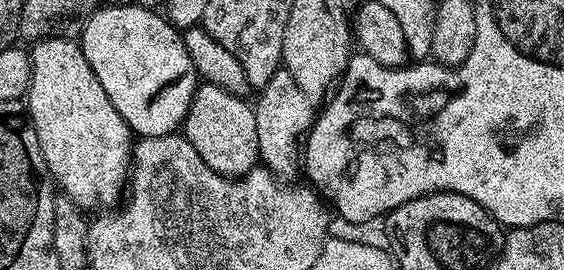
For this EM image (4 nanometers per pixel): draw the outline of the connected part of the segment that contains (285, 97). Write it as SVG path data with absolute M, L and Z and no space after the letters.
M280 68L277 73L268 83L264 89L259 90L257 101L254 101L254 108L256 110L256 122L258 123L258 147L260 148L260 161L270 170L278 179L292 179L295 173L299 174L302 169L302 138L307 134L308 130L312 128L314 120L314 102L306 95L302 95L302 87L298 87L298 83L294 83L294 75L290 75L288 70Z

